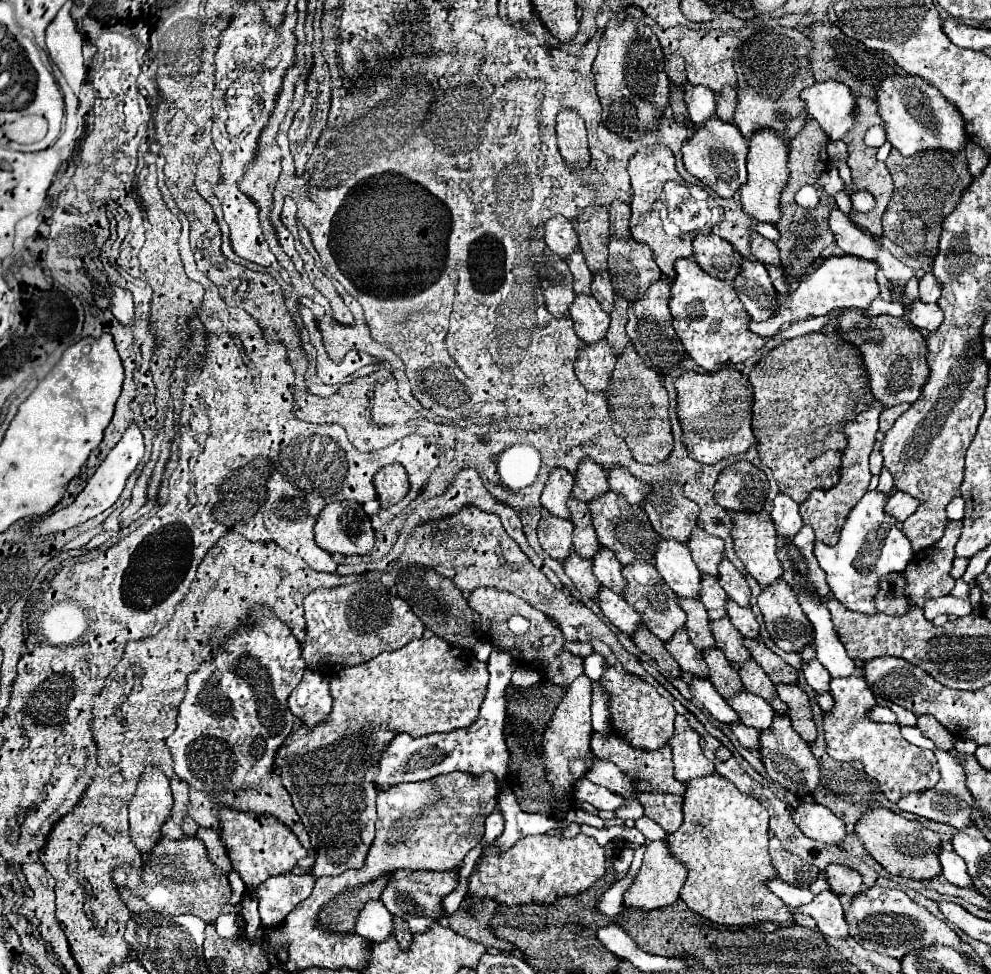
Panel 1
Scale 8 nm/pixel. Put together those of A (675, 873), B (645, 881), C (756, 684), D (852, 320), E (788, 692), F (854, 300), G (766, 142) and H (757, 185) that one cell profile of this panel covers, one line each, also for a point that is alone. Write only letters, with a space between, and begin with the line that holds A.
A B
C
D
E
F
G H

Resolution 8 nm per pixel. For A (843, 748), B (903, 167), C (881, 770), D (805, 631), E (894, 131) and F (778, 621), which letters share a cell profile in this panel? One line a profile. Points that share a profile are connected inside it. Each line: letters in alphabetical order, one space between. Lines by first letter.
A C
B
D F
E

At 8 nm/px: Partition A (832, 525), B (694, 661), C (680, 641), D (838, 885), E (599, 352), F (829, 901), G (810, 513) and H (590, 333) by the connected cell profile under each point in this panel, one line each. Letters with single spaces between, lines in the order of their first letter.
A G
B C
D
E
F
H

